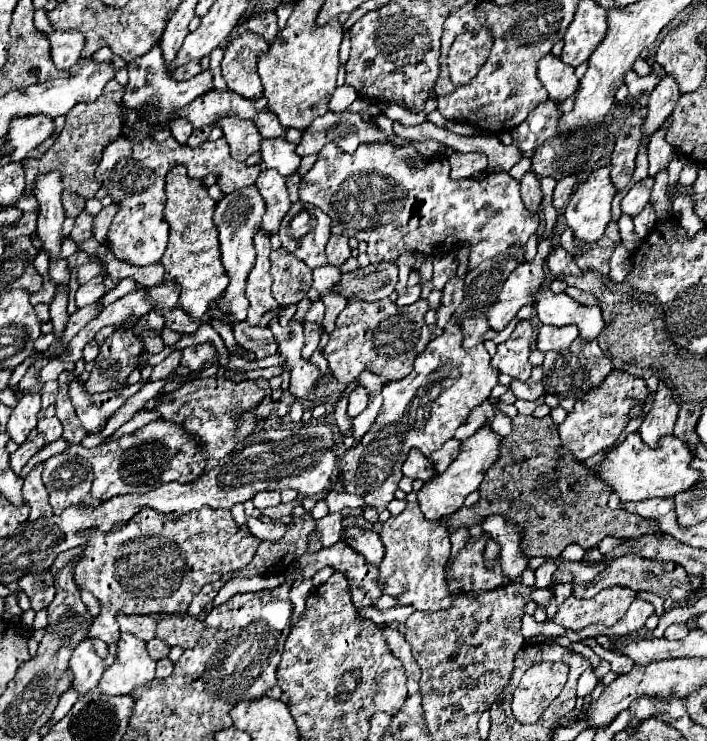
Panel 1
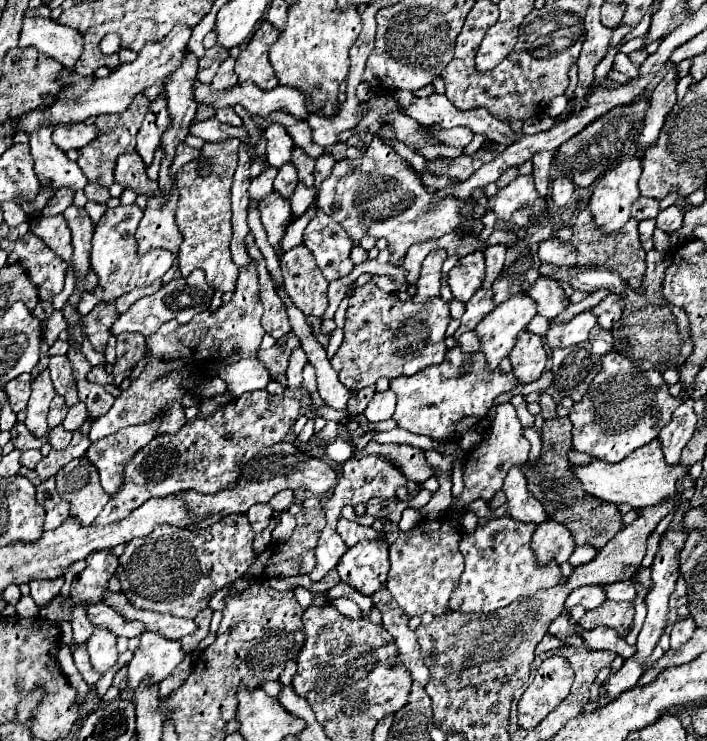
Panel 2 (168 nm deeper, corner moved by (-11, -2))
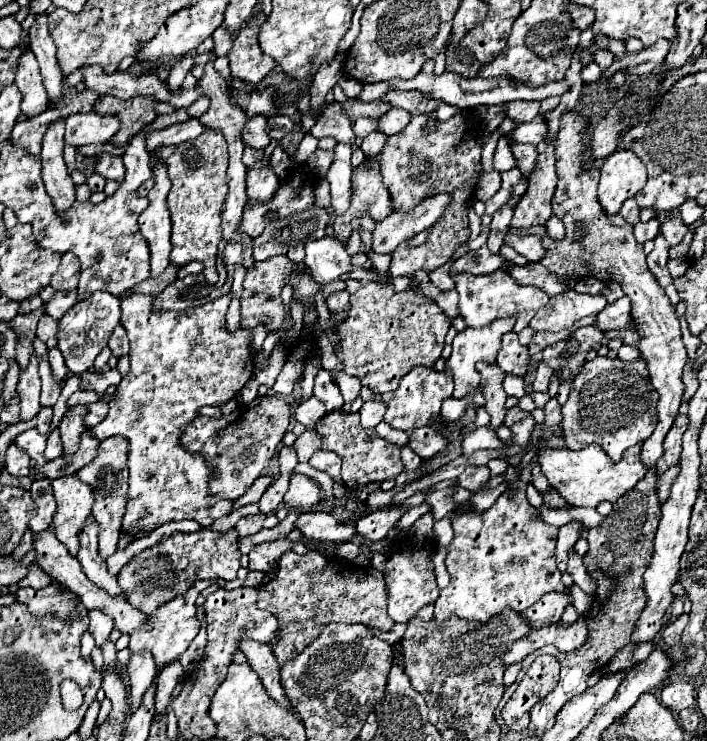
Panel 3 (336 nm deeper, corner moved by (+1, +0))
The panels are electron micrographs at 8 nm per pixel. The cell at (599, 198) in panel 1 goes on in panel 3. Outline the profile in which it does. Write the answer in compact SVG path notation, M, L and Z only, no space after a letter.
M632 151L612 153L600 169L598 201L612 217L620 211L622 203L634 197L646 185L646 165Z

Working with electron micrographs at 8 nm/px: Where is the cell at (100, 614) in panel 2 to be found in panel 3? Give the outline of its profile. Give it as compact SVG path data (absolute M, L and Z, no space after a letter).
M48 585L44 589L18 589L14 593L18 603L28 605L32 615L44 615L44 613L56 613L56 617L64 619L72 615L72 609L76 607L76 597L72 597L70 591L62 591L58 585Z

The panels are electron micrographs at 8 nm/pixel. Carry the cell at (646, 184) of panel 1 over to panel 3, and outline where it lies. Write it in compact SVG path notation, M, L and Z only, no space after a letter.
M628 199L628 201L624 201L624 205L622 205L622 209L620 209L620 215L622 215L622 217L628 221L628 223L636 225L636 223L640 221L638 213L640 213L640 207L636 205L636 201L634 201L634 199Z

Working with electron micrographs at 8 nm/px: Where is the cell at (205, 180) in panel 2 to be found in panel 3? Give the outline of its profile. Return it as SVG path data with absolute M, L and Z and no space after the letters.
M206 129L192 141L180 143L174 153L166 159L168 177L172 189L168 195L168 209L172 217L172 255L174 265L186 265L190 261L204 263L204 277L208 283L218 281L216 271L216 249L222 239L220 211L226 199L226 169L228 169L228 143L222 131Z

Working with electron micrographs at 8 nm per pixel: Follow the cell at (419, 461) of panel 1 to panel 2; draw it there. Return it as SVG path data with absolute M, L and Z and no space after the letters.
M368 443L362 451L356 451L354 455L364 457L368 453L376 453L376 455L382 455L384 459L390 459L404 471L404 475L408 475L410 481L424 483L426 479L430 479L434 475L432 467L428 465L428 461L424 457L424 449L410 447L406 444Z

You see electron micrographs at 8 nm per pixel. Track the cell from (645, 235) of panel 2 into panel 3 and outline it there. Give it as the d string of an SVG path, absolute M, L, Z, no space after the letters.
M654 217L650 219L648 223L636 223L634 225L634 235L636 235L636 241L638 243L646 243L650 239L654 239L658 235L658 227L660 227L660 221Z

